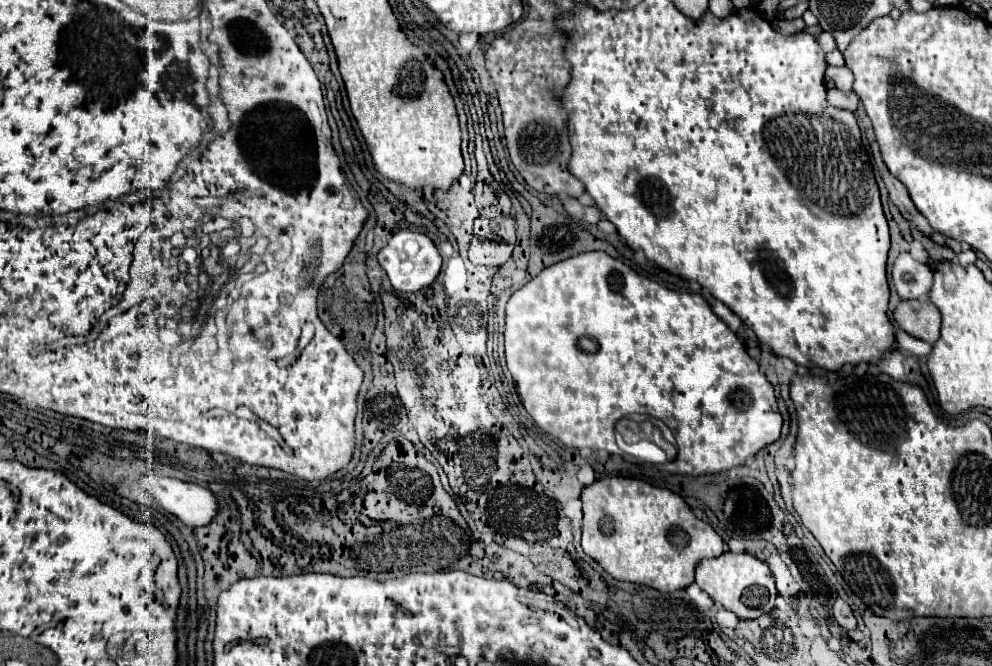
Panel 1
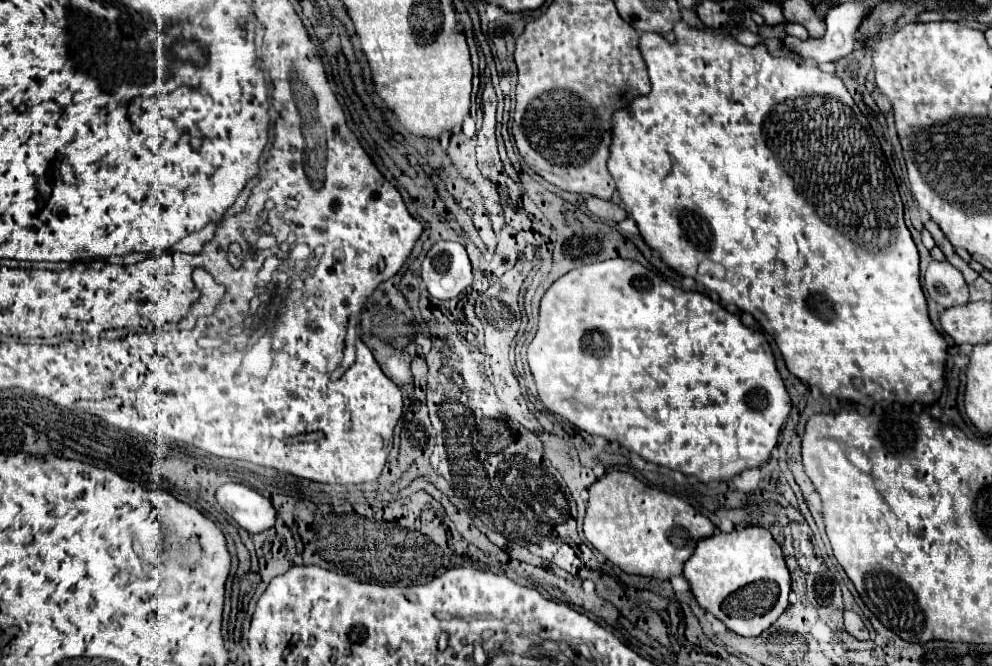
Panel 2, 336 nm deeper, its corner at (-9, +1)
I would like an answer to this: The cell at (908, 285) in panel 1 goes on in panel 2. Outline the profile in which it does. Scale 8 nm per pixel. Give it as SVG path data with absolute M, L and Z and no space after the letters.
M930 261L924 275L926 293L944 309L968 303L968 285L958 269L950 263Z

